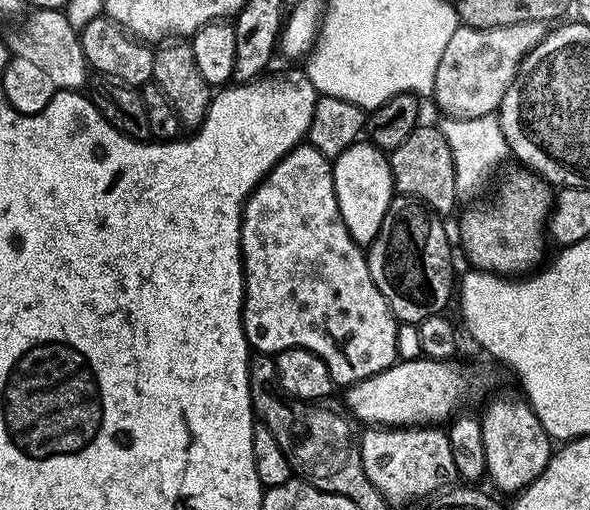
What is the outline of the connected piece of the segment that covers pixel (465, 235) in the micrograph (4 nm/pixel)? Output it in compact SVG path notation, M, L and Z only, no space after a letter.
M528 168L516 169L507 171L498 180L497 187L493 190L493 198L471 207L461 218L461 246L469 257L470 267L500 276L525 276L545 254L547 219L555 202L554 191L540 174L535 174Z

